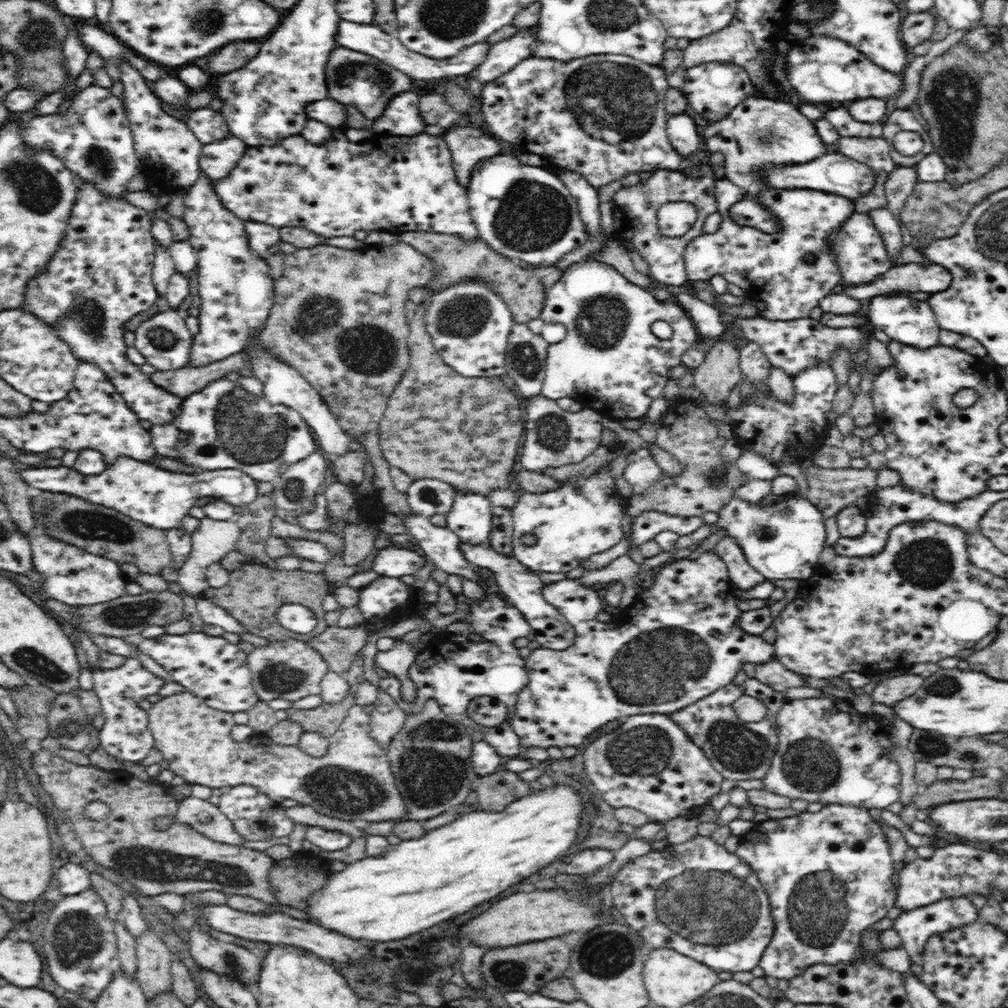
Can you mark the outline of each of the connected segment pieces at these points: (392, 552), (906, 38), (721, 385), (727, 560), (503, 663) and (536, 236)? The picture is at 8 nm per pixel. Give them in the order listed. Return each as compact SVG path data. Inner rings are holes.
M384 547L376 549L377 554L372 562L371 570L375 570L379 576L388 576L400 578L400 576L410 576L419 568L425 566L428 561L412 549L397 548L397 547Z
M927 12L908 13L899 28L901 39L905 46L920 51L930 43L935 26L938 26L938 23Z
M717 341L705 354L705 359L693 372L694 385L704 394L708 404L722 404L741 381L738 341Z
M726 535L710 551L717 554L727 566L729 580L737 586L734 589L736 596L738 589L750 590L767 579L748 564L739 542L731 536Z
M486 593L486 598L482 602L471 602L467 599L469 603L469 610L471 612L471 617L464 621L472 626L474 634L479 634L482 636L483 641L477 643L472 643L469 641L468 635L451 635L448 636L448 641L446 644L438 644L436 640L430 639L424 650L420 652L416 658L416 661L410 666L409 677L410 680L416 685L416 700L414 702L406 702L402 698L400 692L401 684L398 677L390 675L384 678L380 682L380 688L385 694L389 694L394 698L394 701L401 707L401 710L406 714L418 714L424 710L424 704L428 701L435 701L441 708L442 712L452 719L456 720L456 723L464 726L470 731L478 731L484 734L483 741L492 745L492 748L500 755L511 755L511 756L521 756L522 755L522 745L520 745L520 738L515 734L512 729L512 720L516 714L515 707L518 702L518 694L526 688L528 684L528 674L525 672L525 660L521 659L518 651L512 644L513 640L516 638L524 638L531 632L531 626L525 619L525 616L517 610L515 606L502 599L498 599L496 595L489 595ZM476 696L490 696L491 698L496 698L500 700L507 708L507 718L498 724L494 728L486 728L480 724L476 724L474 720L470 719L468 715L469 703L476 698Z
M500 154L480 160L473 171L468 196L469 214L476 225L479 238L500 255L537 266L539 271L552 267L552 264L589 240L589 233L580 219L575 199L556 173L548 170L545 165L523 164L515 154Z

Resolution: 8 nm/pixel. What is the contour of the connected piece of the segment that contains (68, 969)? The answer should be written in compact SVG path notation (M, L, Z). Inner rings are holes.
M90 888L65 896L58 902L58 906L52 910L46 930L44 930L44 954L46 968L50 976L62 987L70 992L78 992L86 1000L96 1000L100 993L110 984L114 974L121 970L118 961L117 935L114 930L114 921L107 916L107 908L98 893Z

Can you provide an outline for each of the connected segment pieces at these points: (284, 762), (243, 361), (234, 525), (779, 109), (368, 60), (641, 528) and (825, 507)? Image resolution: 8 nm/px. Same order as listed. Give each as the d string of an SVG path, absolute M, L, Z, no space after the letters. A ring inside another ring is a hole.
M189 691L164 697L146 712L155 748L162 752L164 759L168 760L169 769L175 775L185 778L190 785L222 789L247 784L277 803L292 799L299 805L308 804L322 814L359 824L398 820L406 816L407 805L397 788L390 761L386 756L387 751L370 737L370 716L362 706L355 705L349 708L339 730L329 738L328 750L320 758L302 752L297 745L284 746L264 742L264 746L262 744L248 746L246 742L244 746L244 741L238 742L231 737L231 730L235 726L233 714L208 706Z
M240 351L224 360L206 366L188 366L176 370L156 371L150 375L150 379L157 387L185 399L206 388L210 382L224 378L228 372L247 369L250 369L248 353Z
M208 517L200 519L198 528L191 534L191 551L186 562L178 569L178 580L181 588L190 595L198 596L208 587L206 570L210 564L224 558L228 552L232 552L239 538L241 528L235 520L214 520Z
M748 97L718 122L712 122L703 131L706 152L721 152L724 155L725 180L744 190L744 200L732 206L730 217L742 226L750 226L766 234L780 231L780 222L772 212L756 198L758 192L768 190L767 184L756 180L756 172L770 164L804 164L826 154L826 144L820 140L816 125L799 111L799 104Z
M337 46L330 52L326 62L326 86L328 99L342 104L355 106L366 118L372 119L382 116L388 102L402 92L408 92L413 87L413 81L406 73L390 67L388 64L368 56L354 49Z
M647 510L638 514L632 519L630 534L624 535L618 544L605 550L603 553L592 554L581 560L581 566L586 570L596 570L608 566L612 560L626 555L632 546L640 546L649 540L654 539L658 532L664 530L676 532L679 535L687 535L694 532L704 524L700 516L690 518L672 516L656 510Z
M812 459L800 462L799 467L801 471L806 474L806 482L808 483L805 496L807 496L807 499L812 504L816 505L816 508L820 509L820 512L824 515L824 520L836 515L843 508L854 505L854 502L856 502L856 499L860 498L860 496L867 497L878 490L876 470L850 467L827 469L816 465Z

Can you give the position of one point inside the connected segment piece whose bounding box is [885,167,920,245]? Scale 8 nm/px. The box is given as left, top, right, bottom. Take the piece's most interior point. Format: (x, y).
(900, 185)

